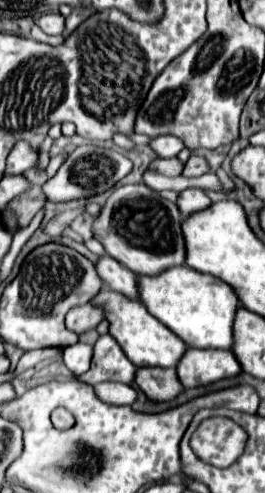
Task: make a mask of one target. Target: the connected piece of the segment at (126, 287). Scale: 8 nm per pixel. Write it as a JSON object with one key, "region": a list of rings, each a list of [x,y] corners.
{"region":[[[102,255],[96,263],[96,273],[100,273],[100,279],[104,281],[104,285],[112,291],[118,291],[126,297],[136,299],[138,297],[138,289],[136,289],[136,275],[126,269],[124,265],[120,265],[116,259]]]}

